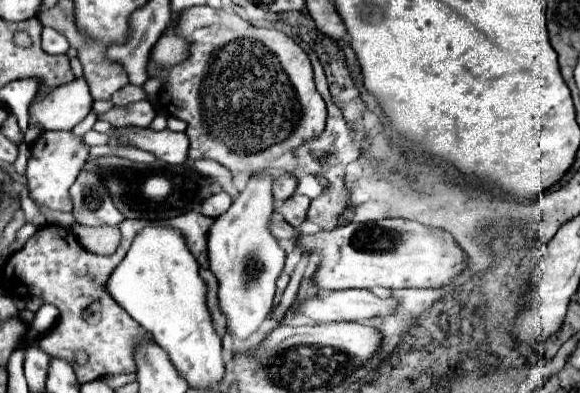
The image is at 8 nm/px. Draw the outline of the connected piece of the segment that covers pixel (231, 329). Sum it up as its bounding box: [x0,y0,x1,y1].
[206,171,284,341]

